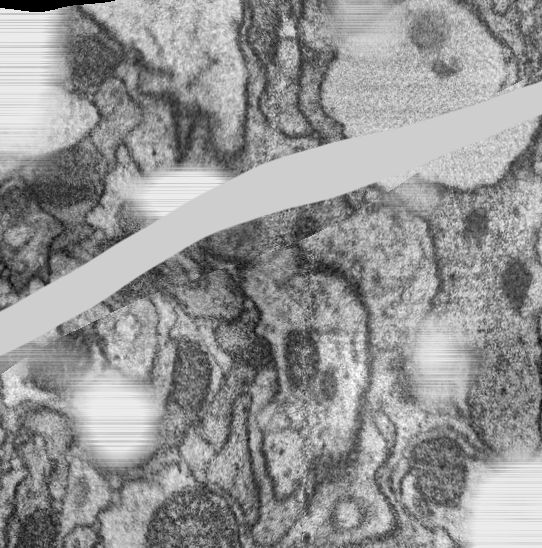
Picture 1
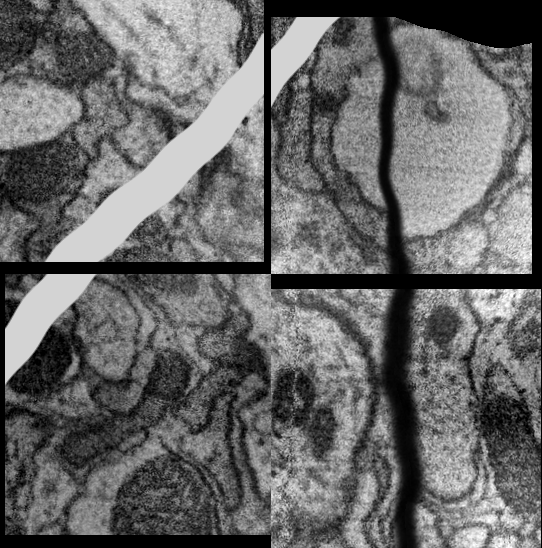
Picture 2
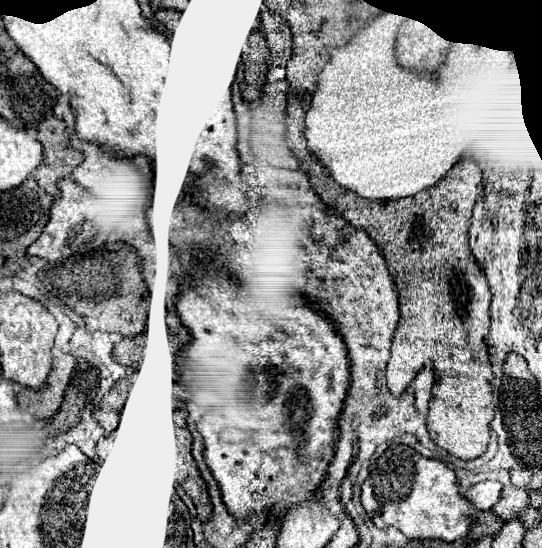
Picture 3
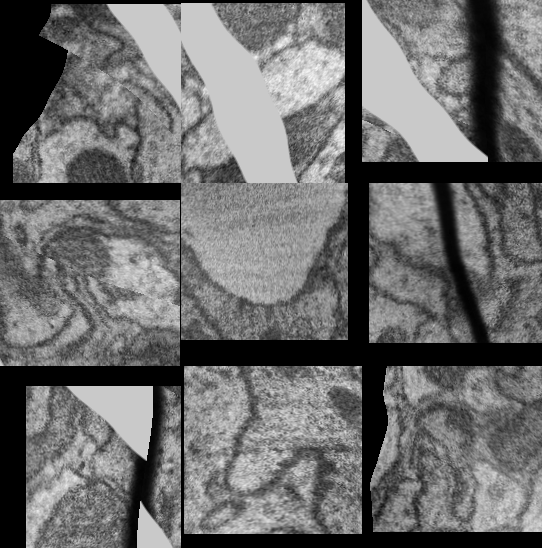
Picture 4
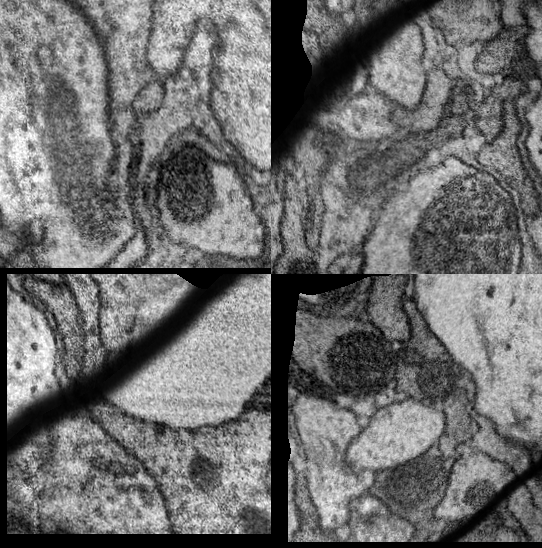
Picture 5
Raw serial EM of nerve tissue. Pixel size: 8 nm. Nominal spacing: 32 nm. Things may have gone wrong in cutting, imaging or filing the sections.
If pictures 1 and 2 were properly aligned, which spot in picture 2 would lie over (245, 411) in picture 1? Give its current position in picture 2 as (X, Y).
(227, 406)

